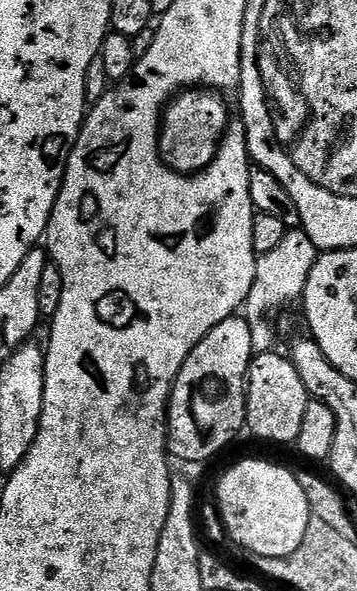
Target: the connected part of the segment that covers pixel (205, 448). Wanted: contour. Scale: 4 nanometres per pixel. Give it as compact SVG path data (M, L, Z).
M242 316L225 318L216 324L192 348L192 352L184 360L180 372L170 389L170 404L166 411L168 437L166 449L171 459L179 458L182 462L206 462L214 458L234 438L234 433L243 429L246 421L246 373L250 370L250 360L254 357L252 348L252 332Z

